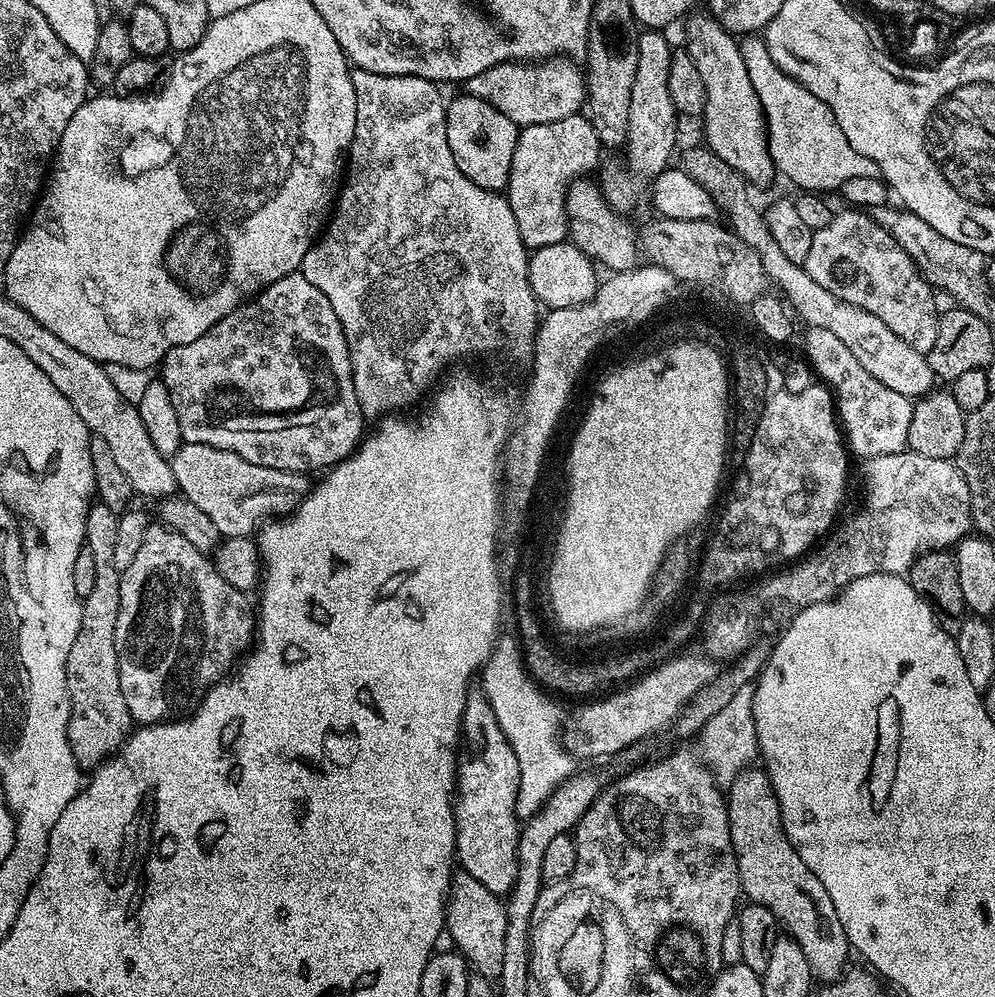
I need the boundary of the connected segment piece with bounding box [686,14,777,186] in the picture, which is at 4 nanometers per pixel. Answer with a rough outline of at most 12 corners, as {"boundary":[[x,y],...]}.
{"boundary":[[689,15],[706,148],[749,185],[777,175],[733,33]]}

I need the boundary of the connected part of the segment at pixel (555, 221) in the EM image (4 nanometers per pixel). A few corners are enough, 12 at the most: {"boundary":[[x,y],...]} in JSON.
{"boundary":[[584,114],[519,129],[506,199],[525,248],[569,239],[568,188],[601,167]]}

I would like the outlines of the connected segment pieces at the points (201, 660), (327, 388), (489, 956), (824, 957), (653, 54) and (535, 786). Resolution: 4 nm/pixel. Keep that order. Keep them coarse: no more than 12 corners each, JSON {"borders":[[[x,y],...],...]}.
{"borders":[[[148,527],[114,630],[137,725],[191,713],[254,643],[254,608]],[[303,272],[164,355],[185,444],[312,474],[365,435]],[[461,871],[448,892],[446,932],[479,975],[499,977],[507,910]],[[767,772],[726,799],[741,893],[840,979],[846,930],[786,838]],[[635,37],[624,164],[605,163],[600,191],[631,213],[669,167],[678,113],[673,45]],[[501,635],[482,691],[518,758],[516,815],[534,816],[574,757],[557,701]]]}

